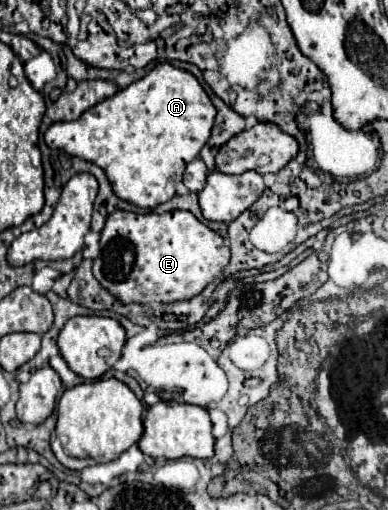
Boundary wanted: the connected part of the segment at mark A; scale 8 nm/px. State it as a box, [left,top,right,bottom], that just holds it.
[45,62,215,210]

